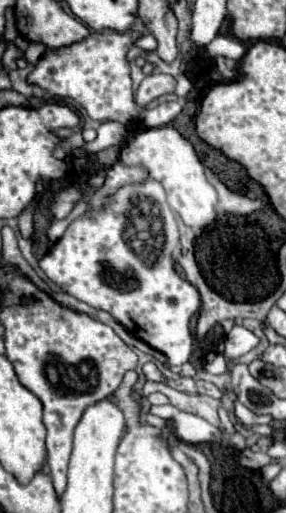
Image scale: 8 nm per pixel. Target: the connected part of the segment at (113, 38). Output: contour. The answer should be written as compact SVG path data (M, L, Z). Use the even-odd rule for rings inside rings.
M90 33L82 43L44 53L40 63L28 75L28 83L36 83L46 89L50 95L58 95L62 99L74 99L80 103L86 113L96 121L118 121L128 125L140 117L140 109L134 103L130 65L126 61L126 53L136 39L136 33Z

